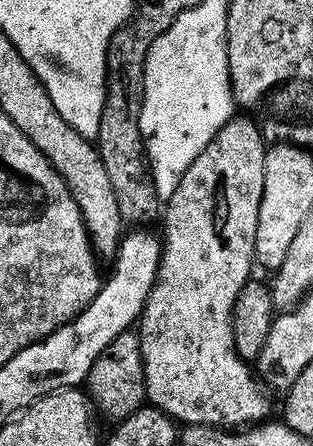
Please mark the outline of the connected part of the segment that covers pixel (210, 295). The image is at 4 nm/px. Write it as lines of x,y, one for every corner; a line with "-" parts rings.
232,116
215,134
215,138
185,168
177,188
173,188
173,196
166,199
165,209
161,214
161,245
163,251
159,257
159,267
153,288
149,292
147,302
143,306
143,312
137,319
137,333
141,344
141,356
143,357
143,371
145,372
145,388
147,389
147,402
175,420
176,423
188,426
218,426
220,428
246,428
254,426
266,419
271,410
272,395
265,389
264,383
257,377
256,371
249,367
248,359
245,359
235,351
235,301
241,292
241,288
252,277
251,266
255,262
255,241
257,240
257,212
261,208
261,192
265,188
265,156
268,143
263,141
263,131
259,123
251,116

